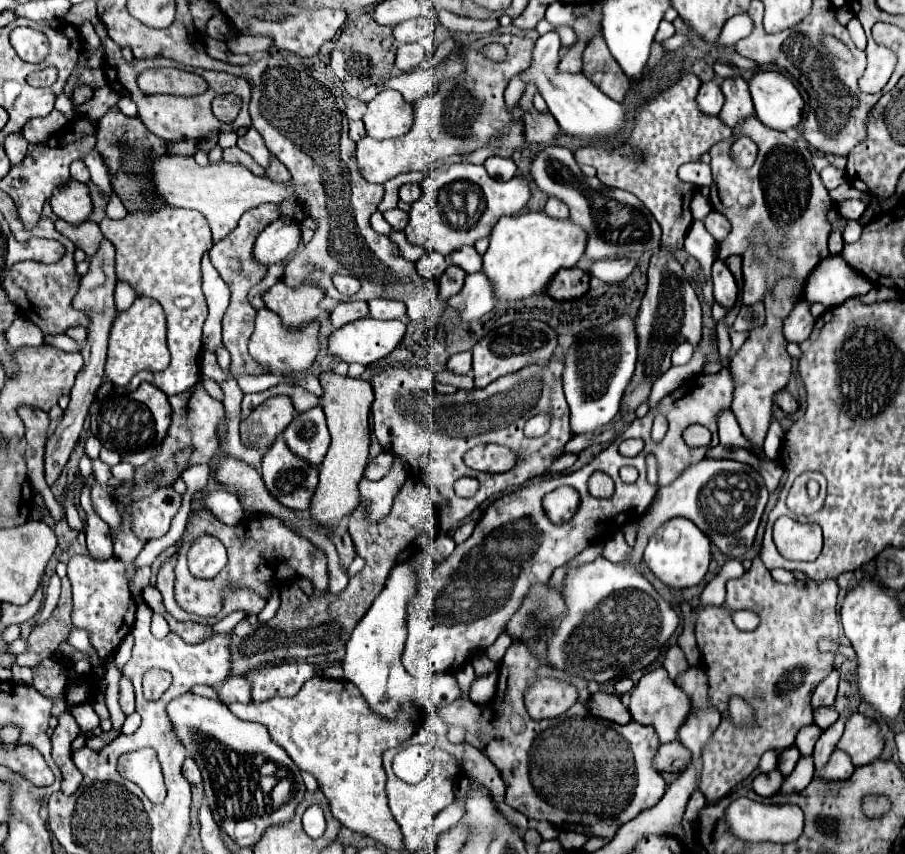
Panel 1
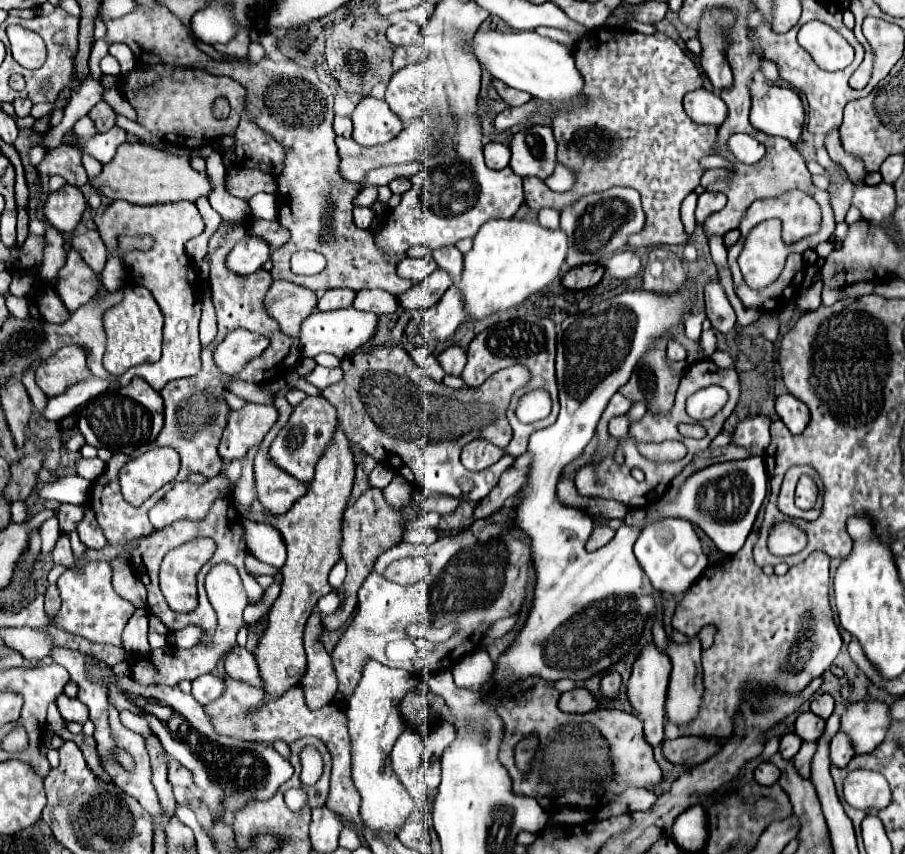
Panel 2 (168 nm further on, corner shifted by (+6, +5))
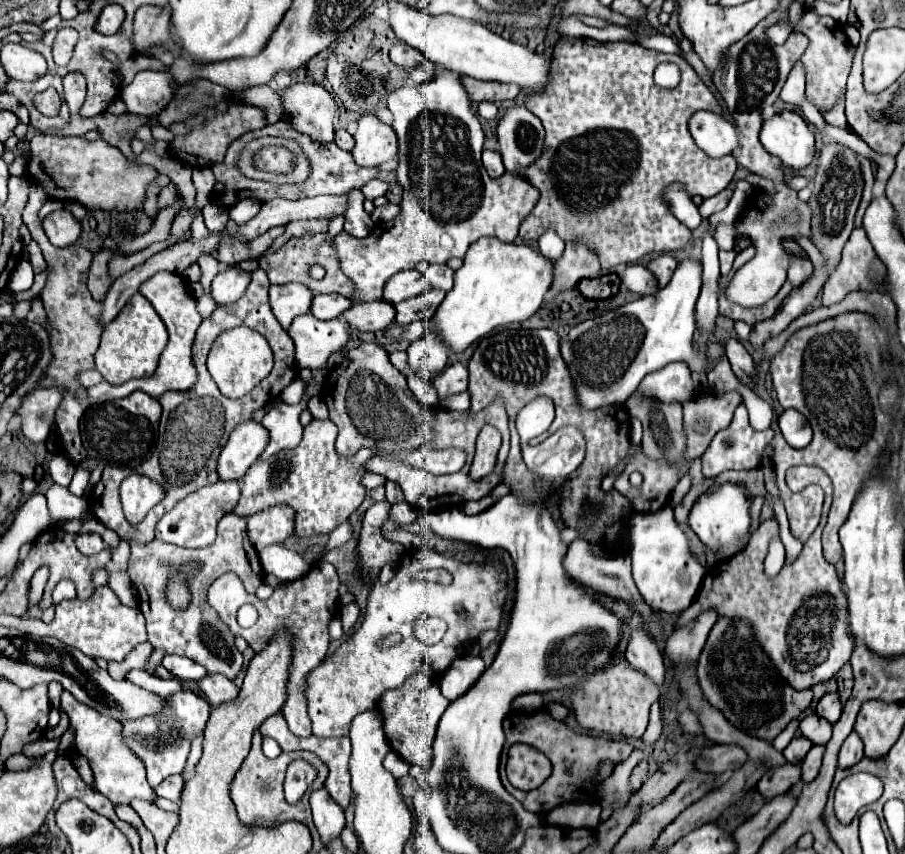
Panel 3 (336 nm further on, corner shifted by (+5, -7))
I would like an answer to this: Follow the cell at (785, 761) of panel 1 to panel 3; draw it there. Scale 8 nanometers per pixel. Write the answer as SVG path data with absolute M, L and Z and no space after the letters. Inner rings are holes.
M804 736L794 738L794 740L786 746L786 750L784 750L784 758L786 758L790 764L800 764L812 746L814 746L814 744L812 744L808 738L804 738Z

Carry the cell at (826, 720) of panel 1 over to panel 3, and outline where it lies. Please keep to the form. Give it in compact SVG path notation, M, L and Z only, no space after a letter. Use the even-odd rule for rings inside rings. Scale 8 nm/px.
M824 694L816 706L816 714L822 718L828 718L830 724L838 722L840 714L842 714L842 702L838 694Z

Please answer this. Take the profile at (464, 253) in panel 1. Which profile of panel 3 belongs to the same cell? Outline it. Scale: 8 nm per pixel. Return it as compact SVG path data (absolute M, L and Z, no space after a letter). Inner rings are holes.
M432 264L426 272L426 278L428 278L430 288L448 292L448 290L452 290L452 284L454 284L454 270L448 268L446 264Z

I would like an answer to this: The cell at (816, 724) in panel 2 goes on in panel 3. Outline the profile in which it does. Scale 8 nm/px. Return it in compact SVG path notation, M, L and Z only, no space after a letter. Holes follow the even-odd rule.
M810 714L800 722L800 732L814 744L826 744L832 738L832 724L818 714Z

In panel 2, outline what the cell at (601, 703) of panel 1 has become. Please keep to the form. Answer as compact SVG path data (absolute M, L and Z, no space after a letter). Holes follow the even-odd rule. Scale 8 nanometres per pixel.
M575 688L571 692L563 692L561 694L559 708L563 712L579 712L579 714L585 714L585 712L597 710L599 708L599 702L597 702L597 698L589 690Z

